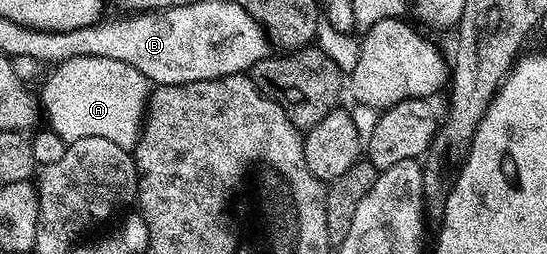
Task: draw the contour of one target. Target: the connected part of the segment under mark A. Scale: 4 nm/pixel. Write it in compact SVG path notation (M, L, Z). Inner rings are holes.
M74 56L51 72L50 92L44 93L42 100L40 96L51 131L66 143L98 137L114 142L121 148L133 149L149 103L150 83L146 76L126 62L103 56Z

